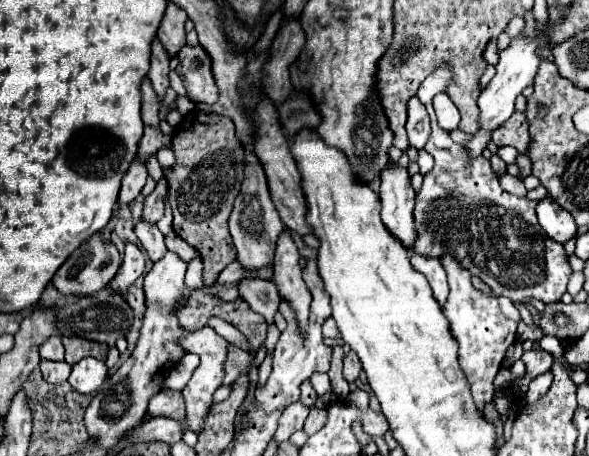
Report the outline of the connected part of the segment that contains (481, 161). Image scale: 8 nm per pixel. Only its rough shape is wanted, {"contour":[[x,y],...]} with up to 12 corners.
{"contour":[[450,69],[416,93],[434,167],[412,251],[462,267],[496,297],[560,301],[572,269],[538,201],[506,193],[436,123]]}

